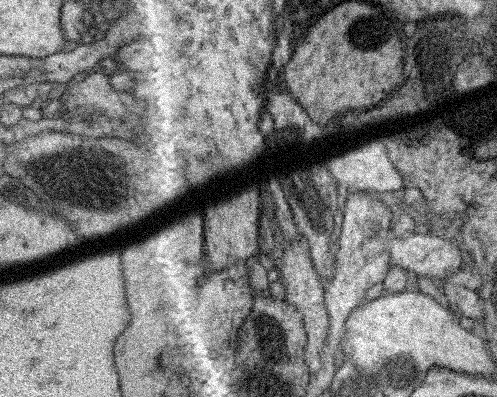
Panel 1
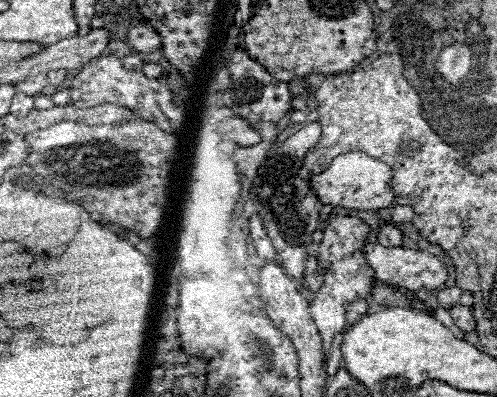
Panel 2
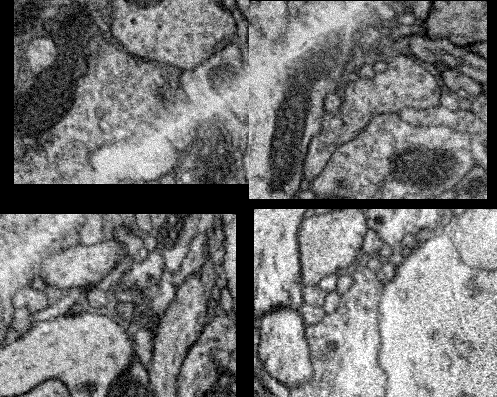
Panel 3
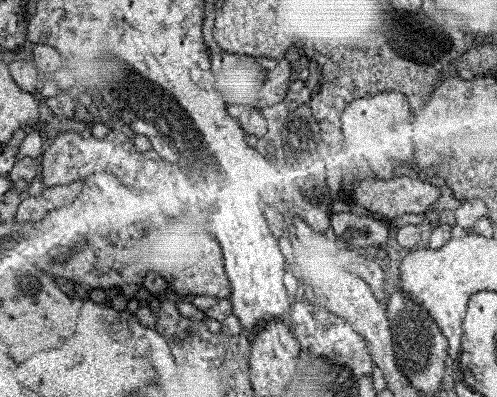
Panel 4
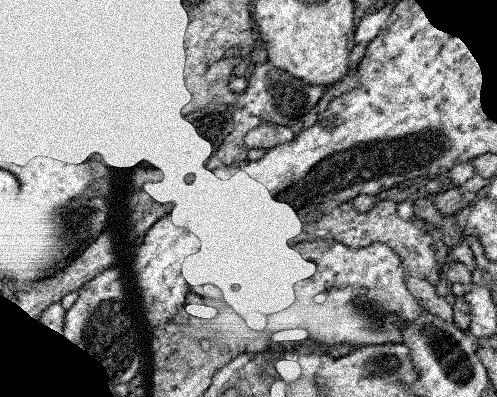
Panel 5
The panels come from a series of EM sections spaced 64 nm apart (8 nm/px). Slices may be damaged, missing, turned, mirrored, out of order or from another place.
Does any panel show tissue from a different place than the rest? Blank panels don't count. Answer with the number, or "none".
none

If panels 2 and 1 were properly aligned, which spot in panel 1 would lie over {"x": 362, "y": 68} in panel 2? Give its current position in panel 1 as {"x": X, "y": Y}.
{"x": 390, "y": 98}

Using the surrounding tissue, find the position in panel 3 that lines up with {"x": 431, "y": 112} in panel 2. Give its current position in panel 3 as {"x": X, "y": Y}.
{"x": 62, "y": 95}

